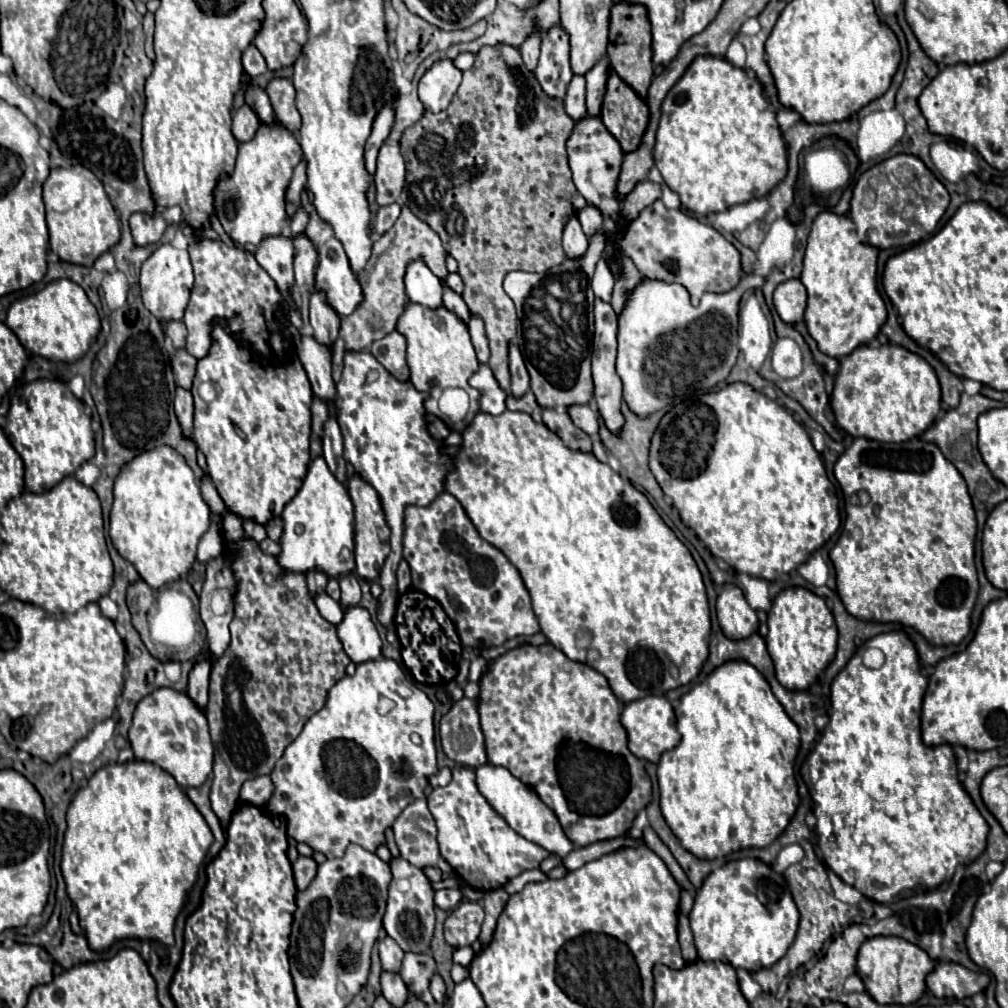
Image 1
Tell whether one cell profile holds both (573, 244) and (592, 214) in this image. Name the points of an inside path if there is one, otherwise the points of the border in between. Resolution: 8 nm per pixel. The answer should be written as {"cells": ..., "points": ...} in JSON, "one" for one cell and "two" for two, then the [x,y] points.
{"cells":"two","points":[[577,215],[582,230],[589,239]]}

